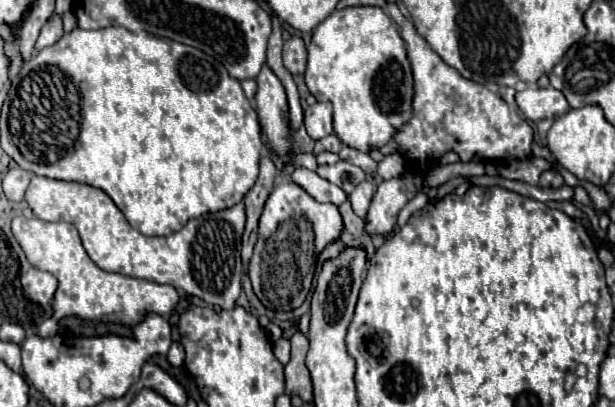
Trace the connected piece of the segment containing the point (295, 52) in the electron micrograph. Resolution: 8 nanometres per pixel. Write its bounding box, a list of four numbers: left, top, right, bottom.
[283,36,307,74]

